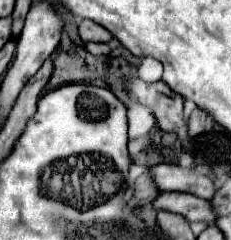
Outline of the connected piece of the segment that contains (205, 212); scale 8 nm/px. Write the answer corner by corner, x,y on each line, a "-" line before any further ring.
159,193
159,197
153,201
153,207
155,211
177,213
185,217
189,223
195,223
195,221
213,223
215,221
209,201
189,195
189,193

